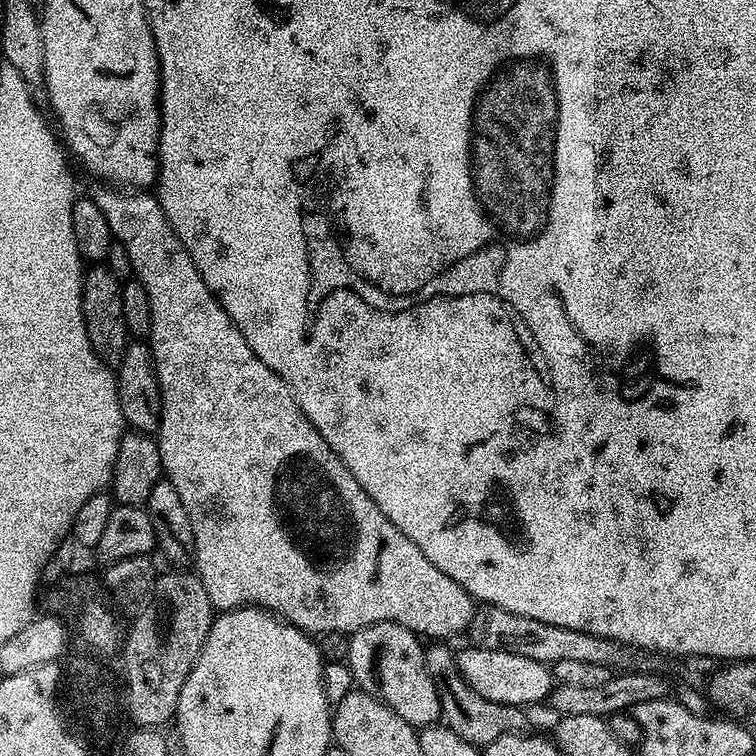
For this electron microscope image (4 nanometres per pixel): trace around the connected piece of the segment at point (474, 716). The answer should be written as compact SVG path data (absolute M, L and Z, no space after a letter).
M436 642L433 648L429 647L424 653L424 661L426 662L426 670L432 676L432 680L436 684L436 688L440 692L440 720L444 727L454 730L454 734L458 734L458 738L466 738L466 742L477 746L483 746L494 742L494 738L502 738L506 734L524 734L529 731L528 716L523 707L515 704L499 704L498 702L490 702L490 698L482 698L482 694L478 694L478 690L474 690L470 686L470 682L466 682L466 678L462 678L462 674L456 665L456 657L453 649L448 649L444 642Z

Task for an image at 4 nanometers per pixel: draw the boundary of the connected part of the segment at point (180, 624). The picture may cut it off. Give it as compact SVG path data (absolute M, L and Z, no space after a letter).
M172 570L157 575L156 585L147 604L135 613L132 629L127 629L126 639L122 644L122 672L126 677L127 715L140 726L164 726L176 715L178 694L206 642L206 634L214 619L214 609L206 586L202 586L200 577L192 570Z

